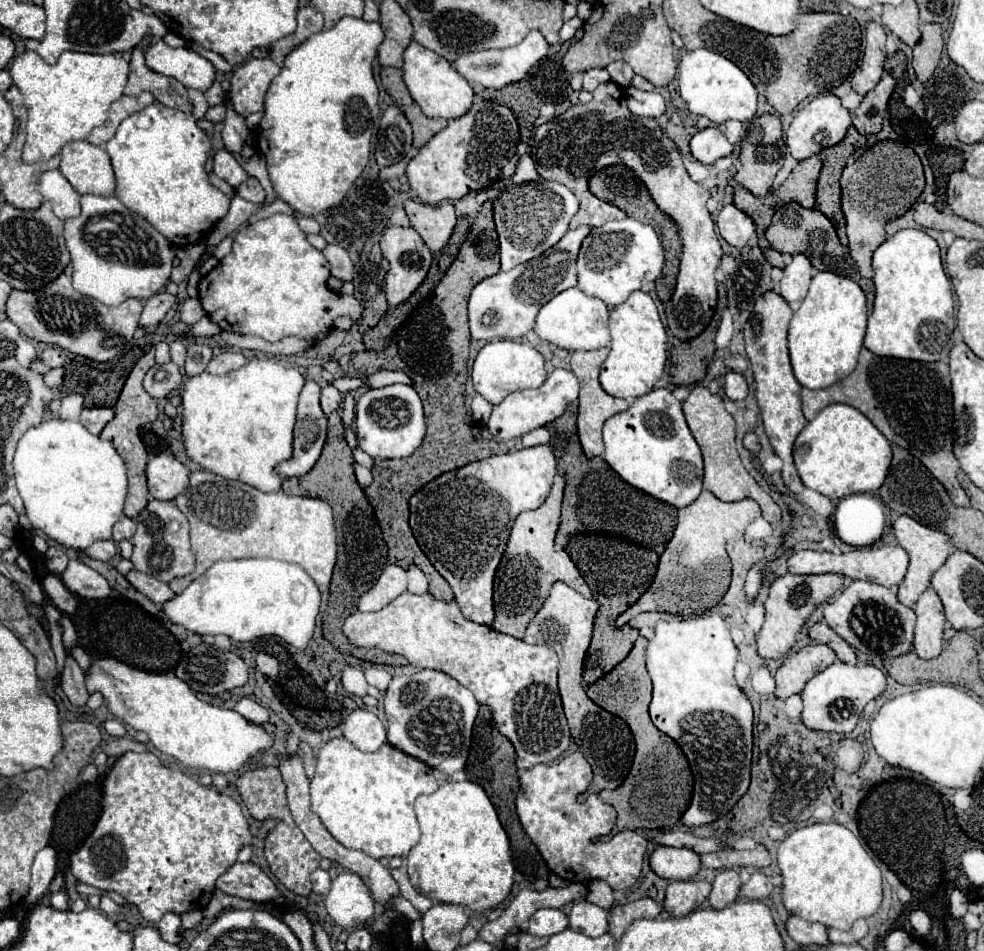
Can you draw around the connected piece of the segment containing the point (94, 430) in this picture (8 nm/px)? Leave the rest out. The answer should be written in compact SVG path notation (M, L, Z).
M85 408L81 412L81 424L91 432L91 434L99 434L103 430L103 426L115 416L115 412L111 408Z

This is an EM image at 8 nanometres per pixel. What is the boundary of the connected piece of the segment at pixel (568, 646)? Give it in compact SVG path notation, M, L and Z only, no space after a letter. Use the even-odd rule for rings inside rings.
M555 582L549 598L529 622L525 632L527 644L543 644L557 652L559 656L559 692L563 700L563 710L571 726L571 736L587 762L593 768L593 782L589 792L599 794L605 788L617 788L629 774L632 758L635 755L635 743L629 726L615 714L609 714L597 706L581 686L581 672L593 633L593 618L598 611L598 604L591 598L583 598L579 592L569 588L565 582Z

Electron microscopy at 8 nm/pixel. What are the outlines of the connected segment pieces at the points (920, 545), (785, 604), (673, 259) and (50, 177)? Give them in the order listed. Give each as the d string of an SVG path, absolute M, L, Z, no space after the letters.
M899 516L895 522L893 522L893 532L895 532L895 538L899 542L899 546L903 546L911 558L909 562L909 570L907 570L907 576L905 580L899 584L897 588L897 598L901 604L913 608L915 602L919 600L919 596L931 586L931 576L945 564L947 556L955 550L953 544L951 544L951 538L941 532L941 530L933 530L933 528L927 528L923 524L919 524L917 520L909 518L909 516Z
M785 574L777 578L771 588L769 596L765 600L765 622L761 632L757 634L757 652L761 658L781 658L797 640L797 634L801 632L807 618L813 614L813 610L827 602L835 592L843 588L843 576L839 574L821 574L821 576L797 576L797 574Z
M609 166L609 168L603 168L599 170L591 180L589 180L589 190L609 202L609 204L615 204L617 208L621 208L627 216L639 220L639 222L645 222L645 224L651 224L665 248L665 266L663 266L663 274L661 274L661 282L659 282L659 298L667 298L673 294L673 288L675 288L675 278L677 278L677 272L679 272L679 258L681 258L681 238L679 238L679 232L677 232L677 226L675 222L657 208L657 204L653 202L653 198L649 196L645 184L627 168L627 166Z
M49 170L39 176L39 192L51 204L55 216L61 220L79 216L79 194L59 170Z

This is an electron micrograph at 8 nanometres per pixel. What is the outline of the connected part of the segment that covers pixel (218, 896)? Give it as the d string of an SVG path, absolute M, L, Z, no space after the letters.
M215 890L211 902L209 902L207 908L203 910L203 916L209 918L209 920L213 920L217 914L221 914L221 912L227 910L227 908L243 908L243 910L247 910L247 908L253 908L253 906L257 906L257 904L251 904L249 900L239 900L239 898L235 898L235 896L227 896L225 892Z

